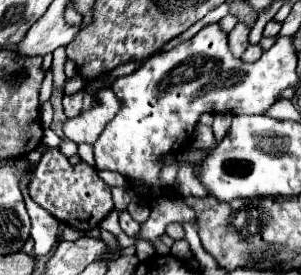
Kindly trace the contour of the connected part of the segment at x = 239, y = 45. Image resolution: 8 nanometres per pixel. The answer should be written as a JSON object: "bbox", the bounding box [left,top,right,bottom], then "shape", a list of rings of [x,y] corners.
{"bbox":[228,24,250,58],"shape":[[[236,24],[234,30],[228,34],[228,42],[230,42],[230,50],[236,58],[240,58],[244,54],[244,50],[248,48],[248,34],[250,34],[250,28],[246,24]]]}

